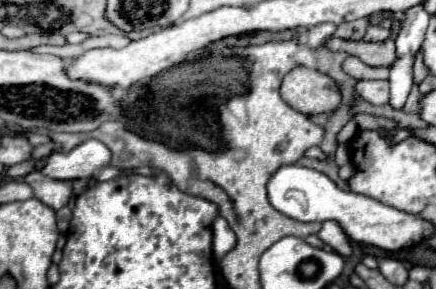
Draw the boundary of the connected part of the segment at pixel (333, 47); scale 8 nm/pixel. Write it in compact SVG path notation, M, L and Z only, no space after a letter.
M327 37L325 45L329 51L343 51L347 55L355 55L363 63L373 67L391 67L391 61L395 61L393 39L373 43L373 41L347 41L339 37Z

